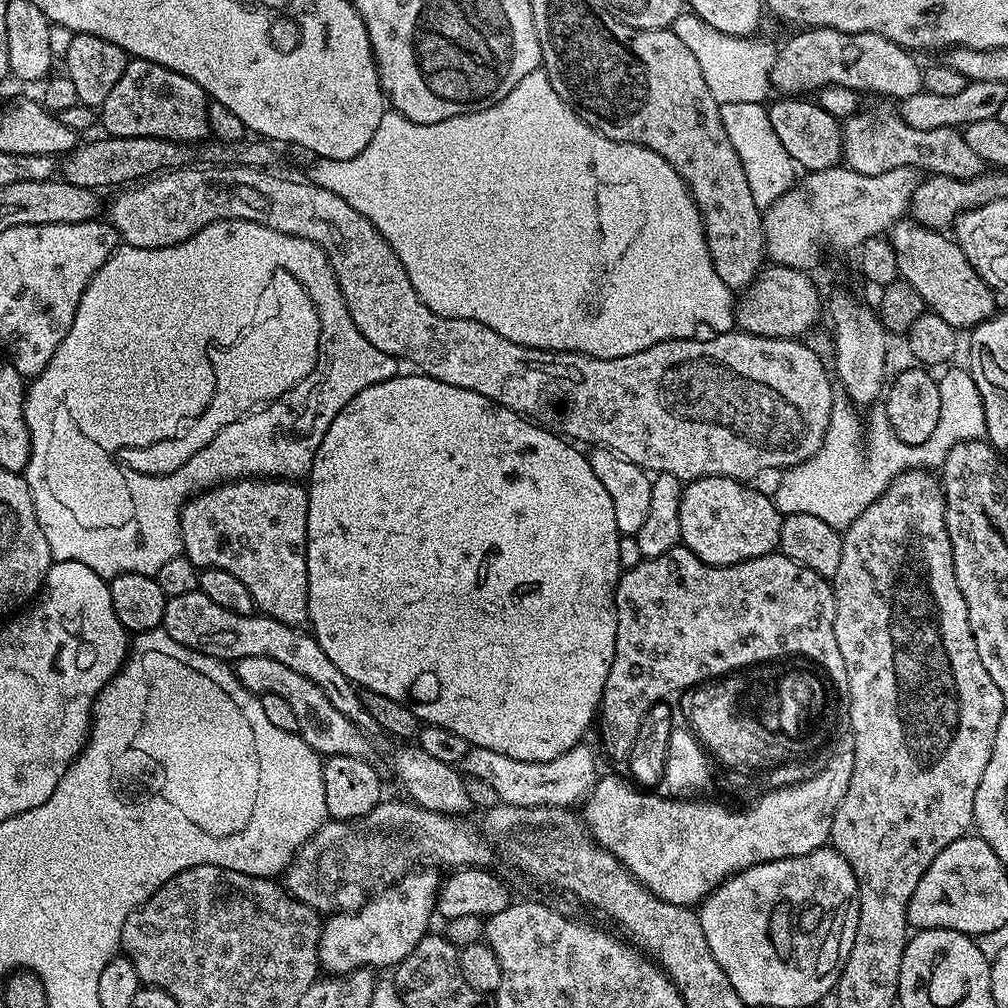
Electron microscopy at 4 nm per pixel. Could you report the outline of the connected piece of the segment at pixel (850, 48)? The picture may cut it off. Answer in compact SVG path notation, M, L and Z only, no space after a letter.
M810 28L807 30L797 31L797 36L792 36L783 45L779 45L776 53L776 61L773 64L771 87L780 94L816 94L822 88L830 88L832 86L840 86L852 89L854 92L867 94L867 92L877 92L880 96L893 96L896 102L910 98L911 95L918 94L922 91L924 86L924 74L922 71L922 64L915 60L913 53L902 47L901 44L890 42L886 38L882 38L882 34L874 34L873 32L839 32L833 28Z

